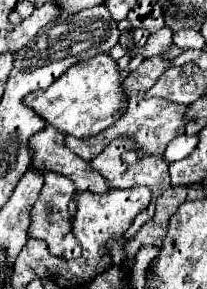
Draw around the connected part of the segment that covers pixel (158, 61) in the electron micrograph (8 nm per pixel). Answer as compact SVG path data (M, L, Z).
M154 56L154 58L148 58L144 60L124 82L124 92L126 92L126 98L128 98L128 108L126 112L110 126L106 128L104 132L96 134L90 138L90 146L95 150L95 155L102 152L112 140L120 138L120 136L128 136L132 138L140 152L146 154L152 154L152 156L160 156L164 154L166 146L178 136L178 134L184 134L184 112L186 112L186 106L184 104L172 104L164 98L154 98L148 94L148 90L156 84L156 80L166 72L168 64L160 58L160 56Z

